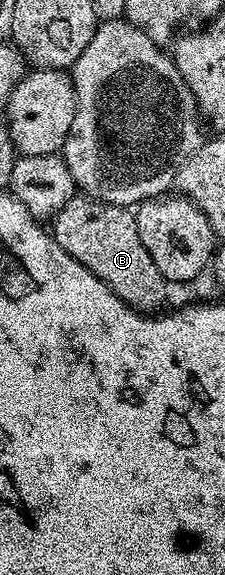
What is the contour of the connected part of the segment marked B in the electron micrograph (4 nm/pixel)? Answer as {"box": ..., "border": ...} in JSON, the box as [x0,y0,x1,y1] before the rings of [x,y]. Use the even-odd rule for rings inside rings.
{"box":[51,195,167,315],"border":[[[74,195],[57,212],[57,216],[52,218],[51,232],[59,247],[63,247],[63,251],[70,253],[79,263],[83,263],[83,267],[87,267],[91,275],[107,283],[112,293],[119,295],[119,299],[126,301],[138,313],[149,315],[162,308],[160,305],[165,301],[167,282],[159,267],[155,267],[155,259],[151,259],[147,247],[143,247],[143,239],[139,239],[137,218],[132,208],[124,205],[108,205],[102,201],[95,201],[92,197]]]}

